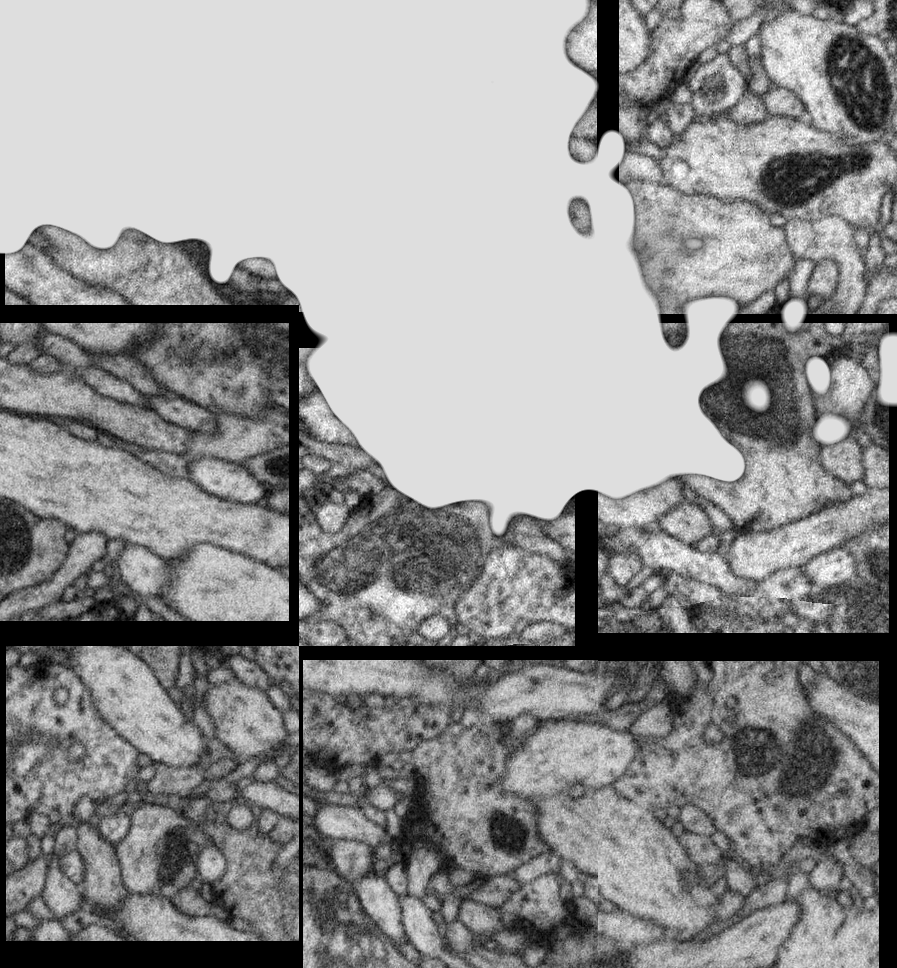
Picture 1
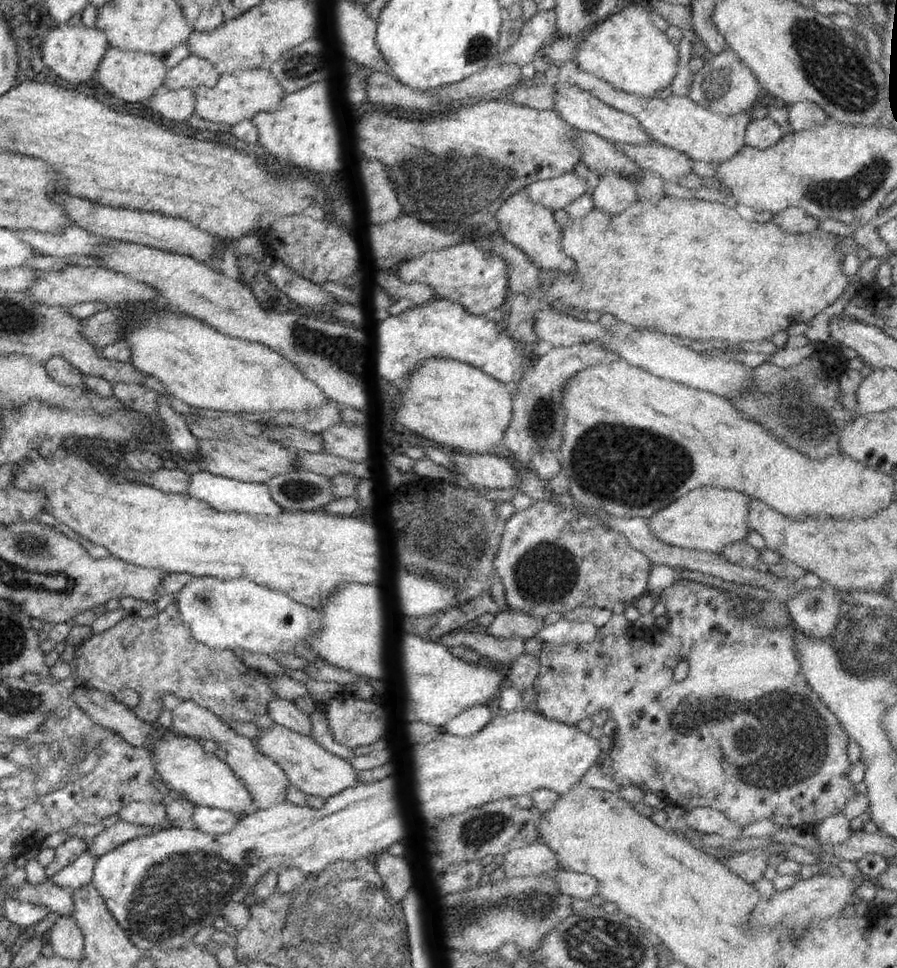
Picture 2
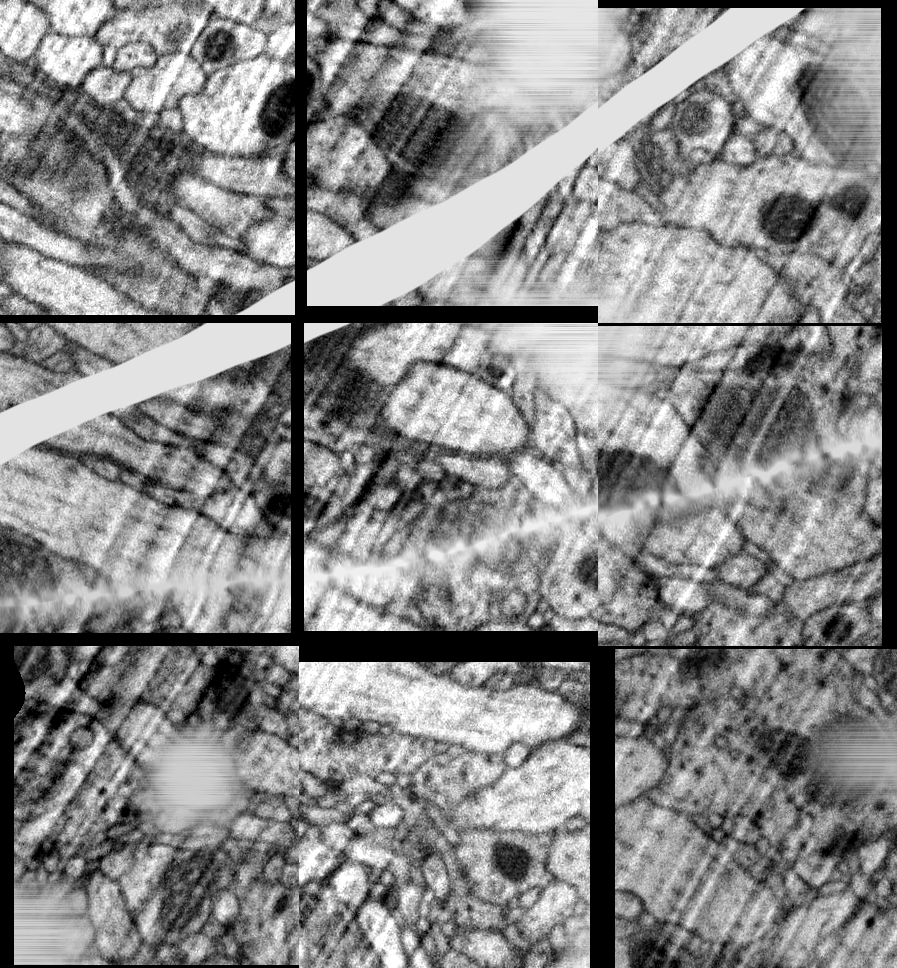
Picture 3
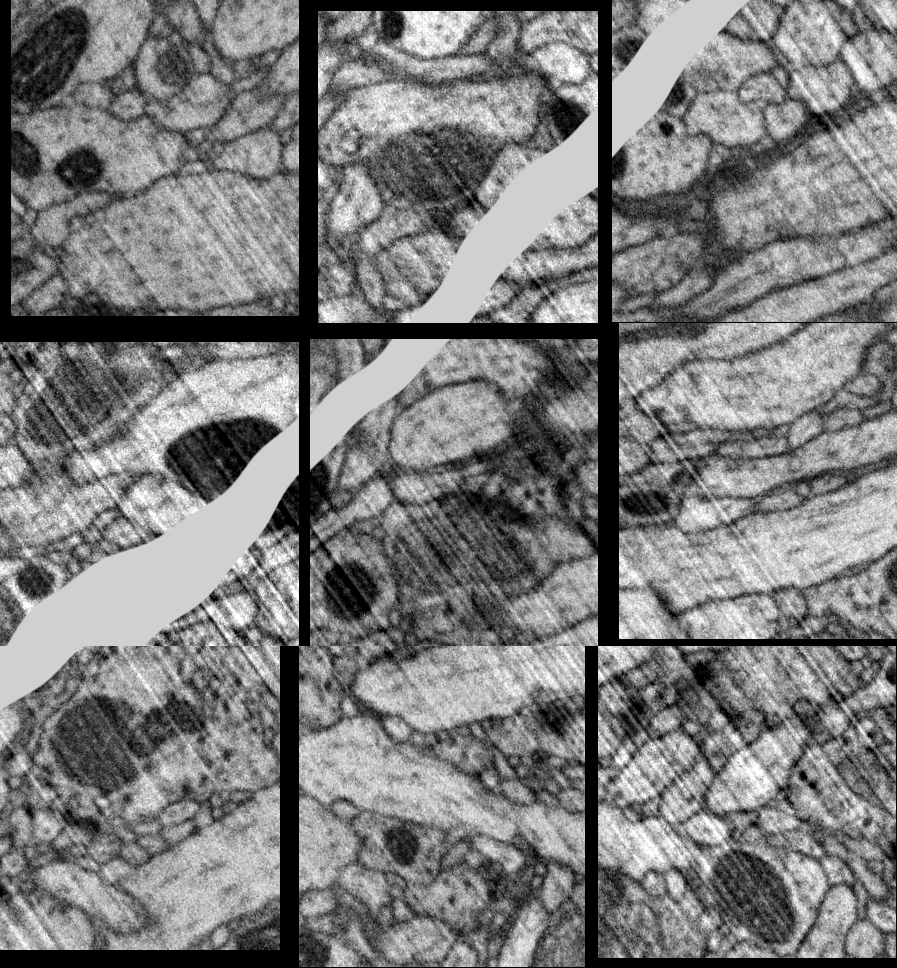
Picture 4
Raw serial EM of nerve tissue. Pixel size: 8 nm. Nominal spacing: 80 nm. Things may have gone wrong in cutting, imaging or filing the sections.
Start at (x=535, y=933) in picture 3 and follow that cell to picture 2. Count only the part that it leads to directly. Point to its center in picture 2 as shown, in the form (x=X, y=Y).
(x=534, y=860)

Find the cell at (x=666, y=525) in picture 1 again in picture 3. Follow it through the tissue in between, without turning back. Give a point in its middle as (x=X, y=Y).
(x=741, y=572)

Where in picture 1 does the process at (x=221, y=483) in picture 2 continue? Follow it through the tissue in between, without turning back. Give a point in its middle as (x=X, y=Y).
(x=225, y=481)

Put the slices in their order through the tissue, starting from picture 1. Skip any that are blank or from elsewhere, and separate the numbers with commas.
1, 3, 4, 2

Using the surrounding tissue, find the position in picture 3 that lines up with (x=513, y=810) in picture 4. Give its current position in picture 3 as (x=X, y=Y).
(x=403, y=826)

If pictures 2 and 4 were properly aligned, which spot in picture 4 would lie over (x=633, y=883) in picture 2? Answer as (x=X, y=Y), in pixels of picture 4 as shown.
(x=245, y=879)

